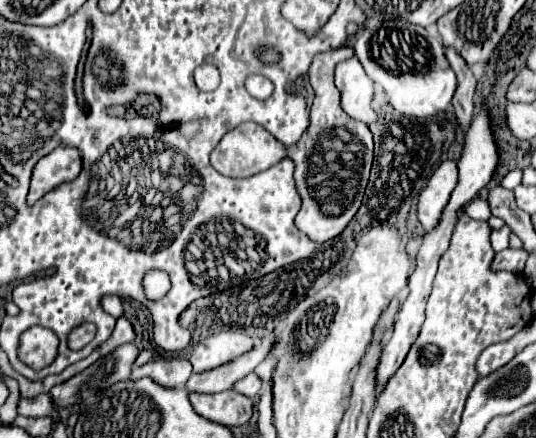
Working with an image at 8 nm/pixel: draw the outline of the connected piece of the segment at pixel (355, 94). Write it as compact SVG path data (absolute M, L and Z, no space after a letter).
M357 56L339 62L335 68L335 86L341 92L341 106L353 118L365 124L377 120L371 98L373 98L373 80L365 74Z

